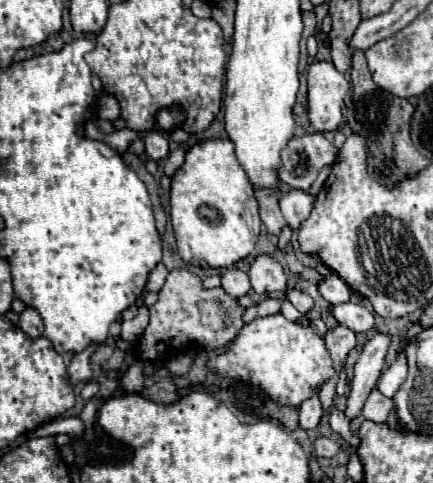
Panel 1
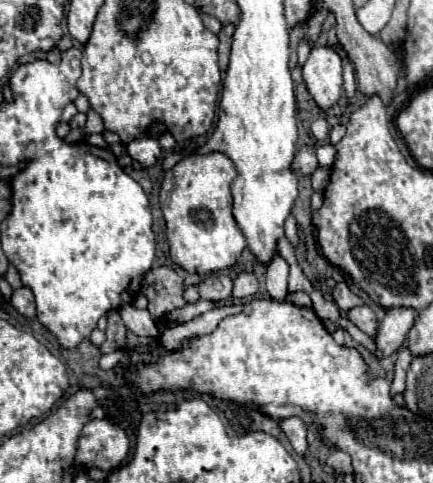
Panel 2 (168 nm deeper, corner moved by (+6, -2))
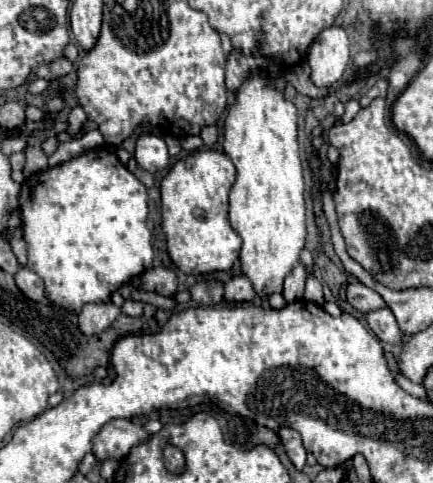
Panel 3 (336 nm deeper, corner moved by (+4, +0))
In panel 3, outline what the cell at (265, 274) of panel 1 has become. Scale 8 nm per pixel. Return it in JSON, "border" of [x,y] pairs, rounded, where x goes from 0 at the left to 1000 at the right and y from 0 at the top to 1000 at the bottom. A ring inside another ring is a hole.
{"border":[[[547,569],[520,590],[520,619],[524,623],[557,627],[557,623],[584,623],[584,615],[589,615],[584,590],[566,569]]]}

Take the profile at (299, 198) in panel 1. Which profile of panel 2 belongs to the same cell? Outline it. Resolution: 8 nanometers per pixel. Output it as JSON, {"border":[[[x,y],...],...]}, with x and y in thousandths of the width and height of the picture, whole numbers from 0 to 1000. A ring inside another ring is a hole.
{"border":[[[672,445],[672,449],[663,453],[663,462],[658,462],[658,491],[663,491],[663,499],[667,499],[677,511],[691,507],[691,474],[686,474],[686,458],[681,458],[677,445]]]}

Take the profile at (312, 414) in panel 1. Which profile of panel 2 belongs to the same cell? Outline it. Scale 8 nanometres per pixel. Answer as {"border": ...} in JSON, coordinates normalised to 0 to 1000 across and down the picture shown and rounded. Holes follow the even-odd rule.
{"border":[[[667,863],[667,867],[649,872],[649,888],[654,888],[654,896],[663,901],[667,917],[677,921],[681,938],[686,938],[691,946],[700,946],[700,938],[709,934],[709,909],[704,909],[709,884],[704,884],[704,876],[700,876],[691,863]]]}

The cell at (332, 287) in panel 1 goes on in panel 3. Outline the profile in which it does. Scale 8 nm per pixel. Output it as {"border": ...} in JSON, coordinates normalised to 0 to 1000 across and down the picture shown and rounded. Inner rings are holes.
{"border":[[[806,586],[801,590],[801,623],[820,640],[829,640],[834,648],[889,636],[889,623],[866,602],[857,602],[852,594],[843,594],[838,586]]]}

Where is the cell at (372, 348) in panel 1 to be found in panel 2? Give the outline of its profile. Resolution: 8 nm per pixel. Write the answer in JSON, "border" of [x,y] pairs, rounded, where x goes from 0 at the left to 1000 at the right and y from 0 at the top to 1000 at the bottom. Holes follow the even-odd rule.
{"border":[[[889,640],[889,656],[866,698],[866,710],[871,710],[866,739],[880,743],[880,739],[898,739],[903,731],[921,727],[958,660],[963,660],[958,640]]]}

